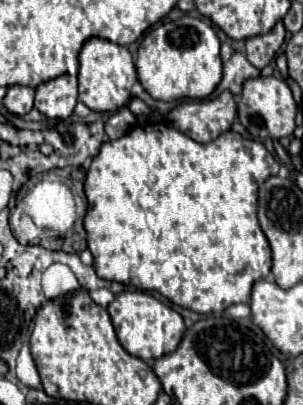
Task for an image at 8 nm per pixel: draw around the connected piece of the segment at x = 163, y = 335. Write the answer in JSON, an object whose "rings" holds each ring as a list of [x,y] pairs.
{"rings":[[[145,291],[119,293],[115,297],[115,301],[107,307],[107,311],[111,315],[115,333],[119,337],[119,343],[123,345],[123,349],[143,361],[159,359],[167,353],[173,353],[185,333],[183,317],[175,309],[171,309],[169,305],[165,305],[163,301],[159,301],[157,297],[153,297],[151,293],[145,293]]]}

